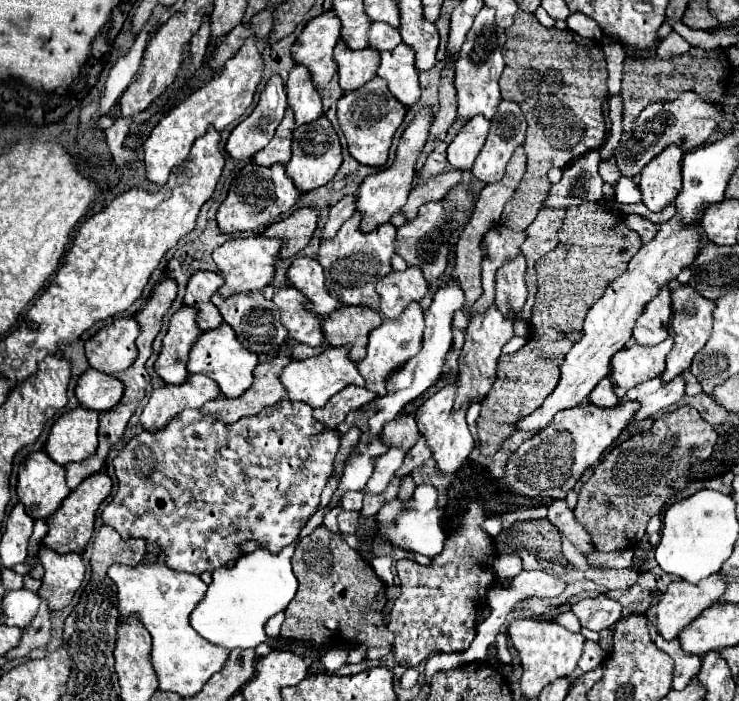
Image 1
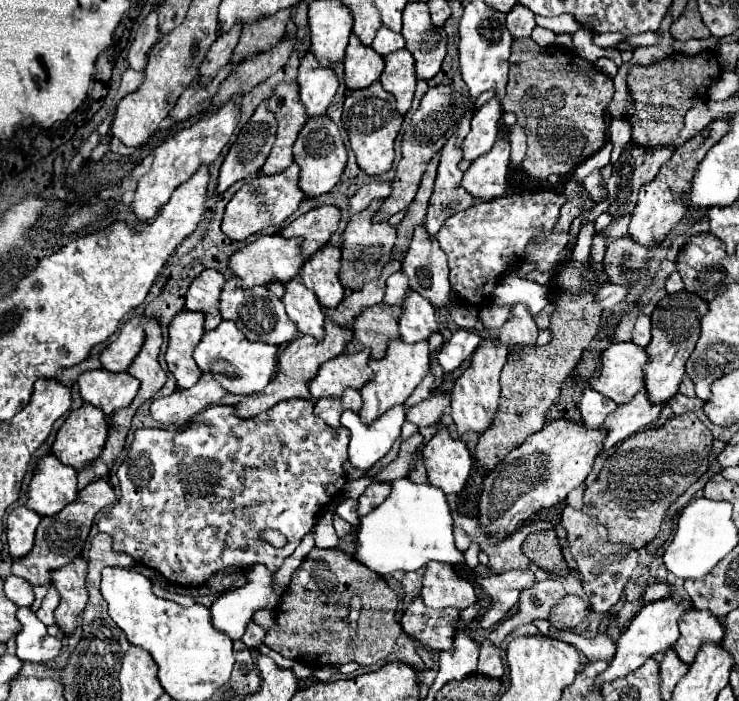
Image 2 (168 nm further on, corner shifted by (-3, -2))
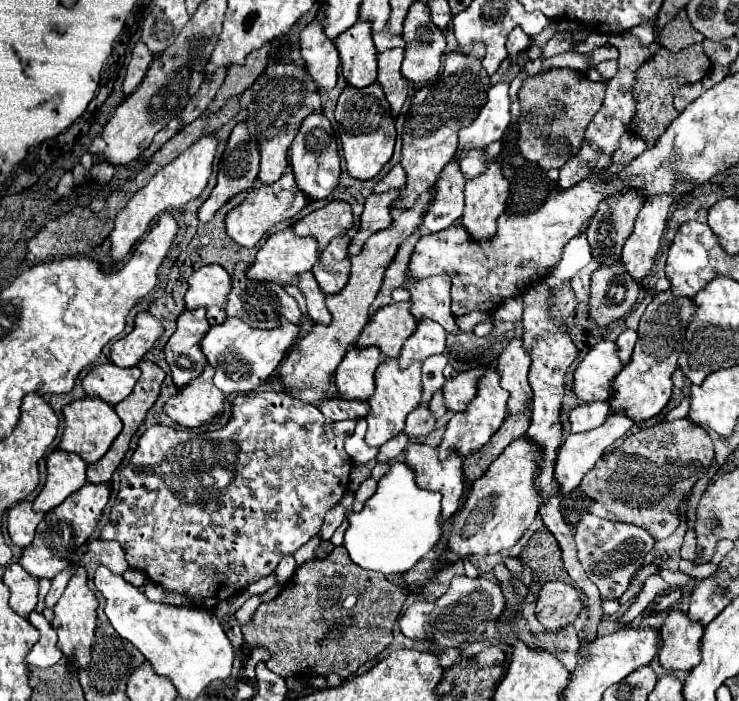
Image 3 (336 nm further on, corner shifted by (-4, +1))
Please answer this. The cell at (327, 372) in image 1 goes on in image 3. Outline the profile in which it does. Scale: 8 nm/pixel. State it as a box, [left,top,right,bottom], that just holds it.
[334,348,386,400]

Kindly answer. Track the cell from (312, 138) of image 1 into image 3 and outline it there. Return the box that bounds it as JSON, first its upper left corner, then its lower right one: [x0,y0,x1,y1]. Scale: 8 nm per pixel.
[288,112,340,200]

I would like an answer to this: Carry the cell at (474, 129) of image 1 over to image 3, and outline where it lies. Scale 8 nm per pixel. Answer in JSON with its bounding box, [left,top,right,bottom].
[460,82,510,152]

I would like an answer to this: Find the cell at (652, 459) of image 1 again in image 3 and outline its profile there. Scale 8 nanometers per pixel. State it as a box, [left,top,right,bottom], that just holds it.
[584,418,714,538]

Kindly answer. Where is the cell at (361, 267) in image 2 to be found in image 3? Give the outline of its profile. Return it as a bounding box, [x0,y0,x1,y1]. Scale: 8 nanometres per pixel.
[354,190,394,252]

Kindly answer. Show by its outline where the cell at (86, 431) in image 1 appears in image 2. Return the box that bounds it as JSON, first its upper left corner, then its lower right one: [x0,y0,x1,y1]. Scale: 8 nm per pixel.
[51,405,107,469]

